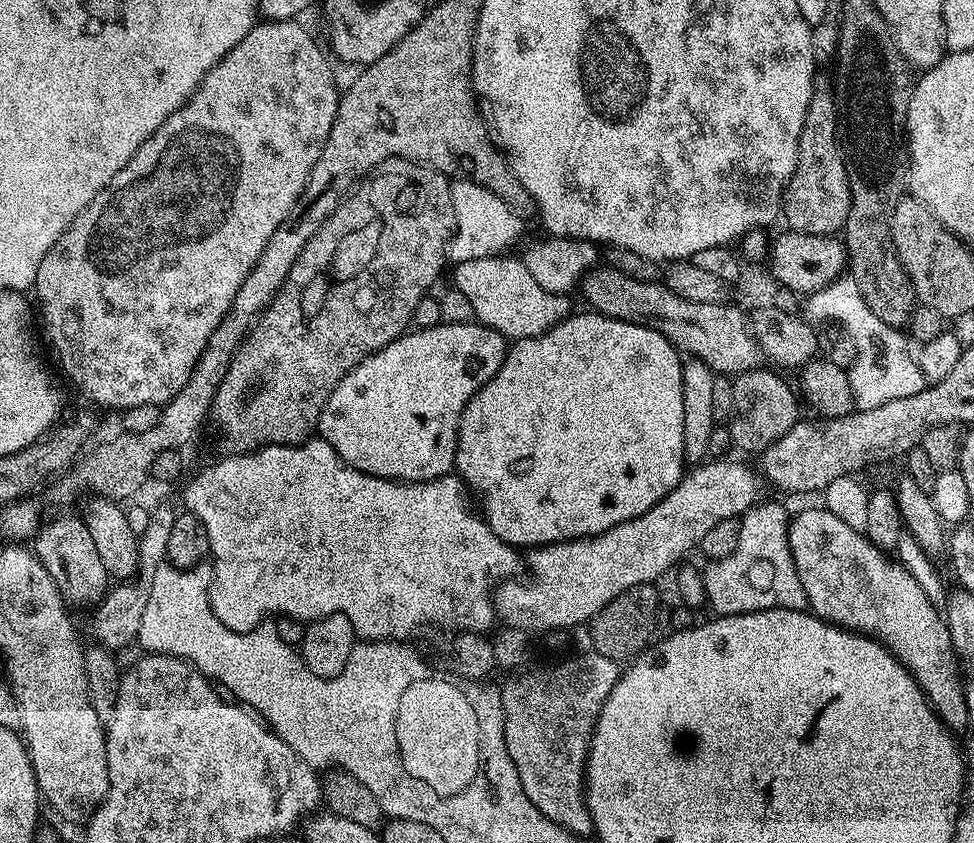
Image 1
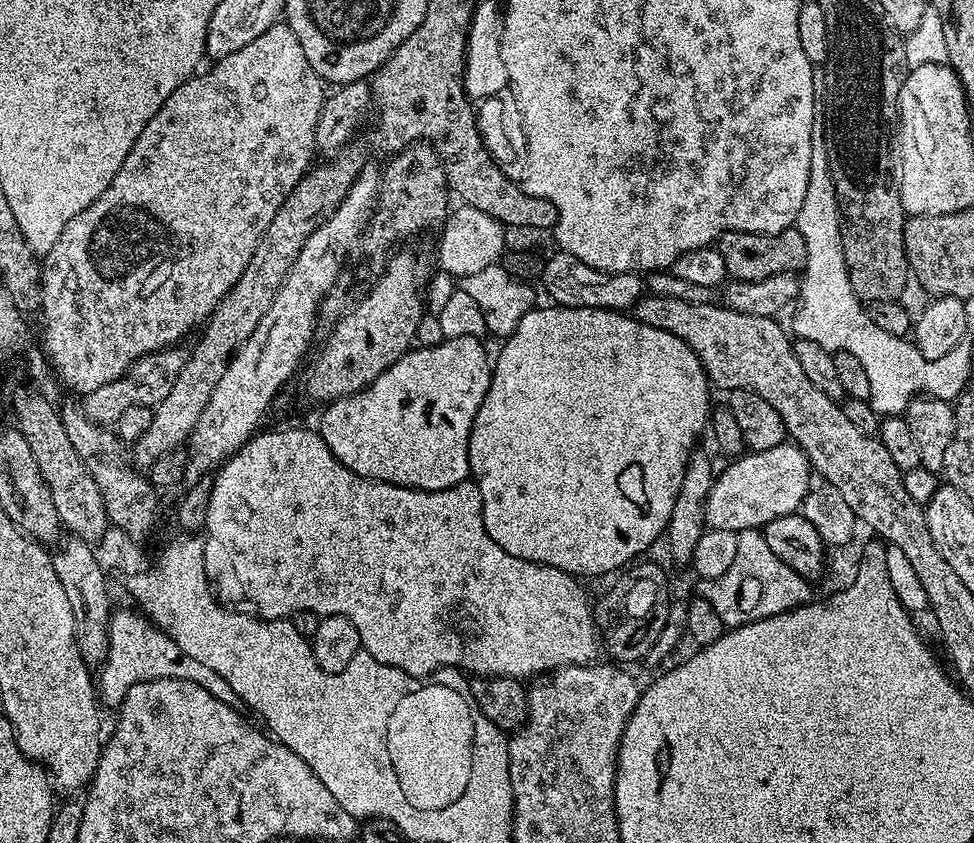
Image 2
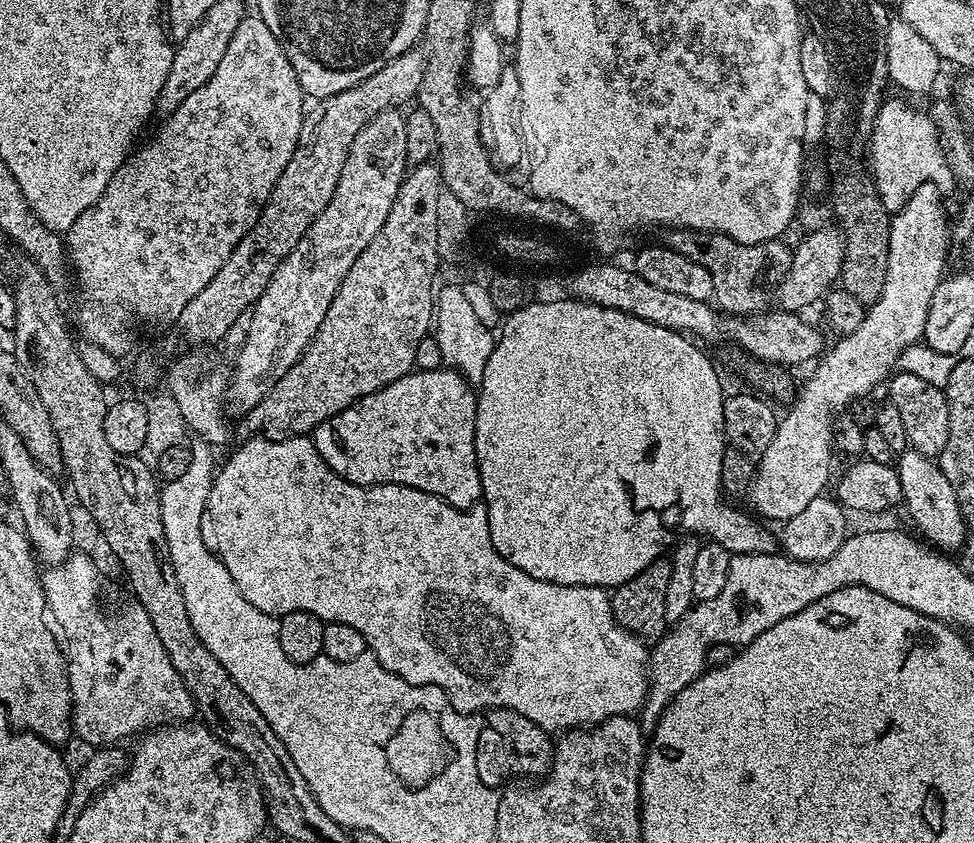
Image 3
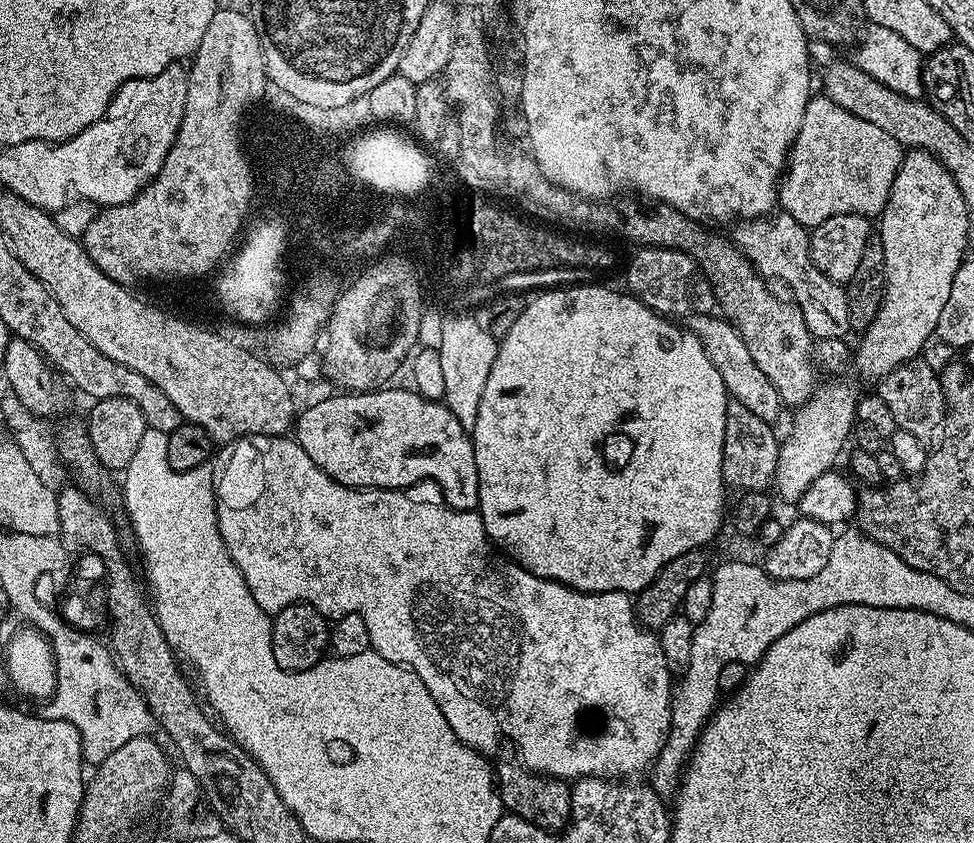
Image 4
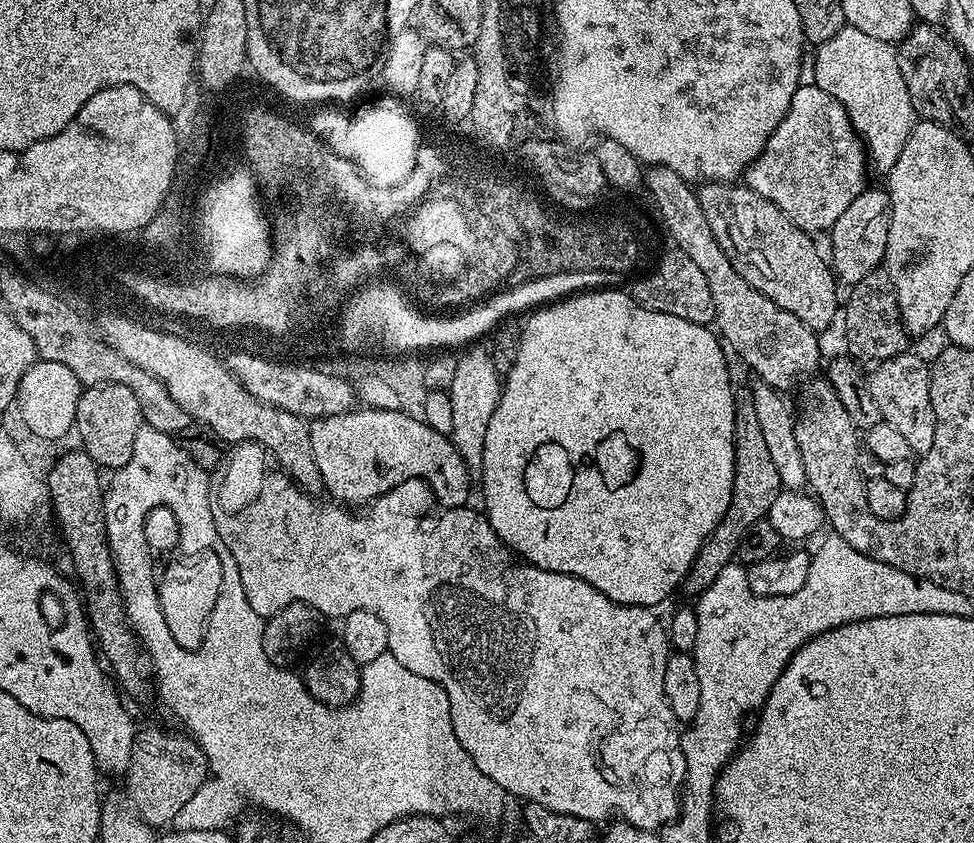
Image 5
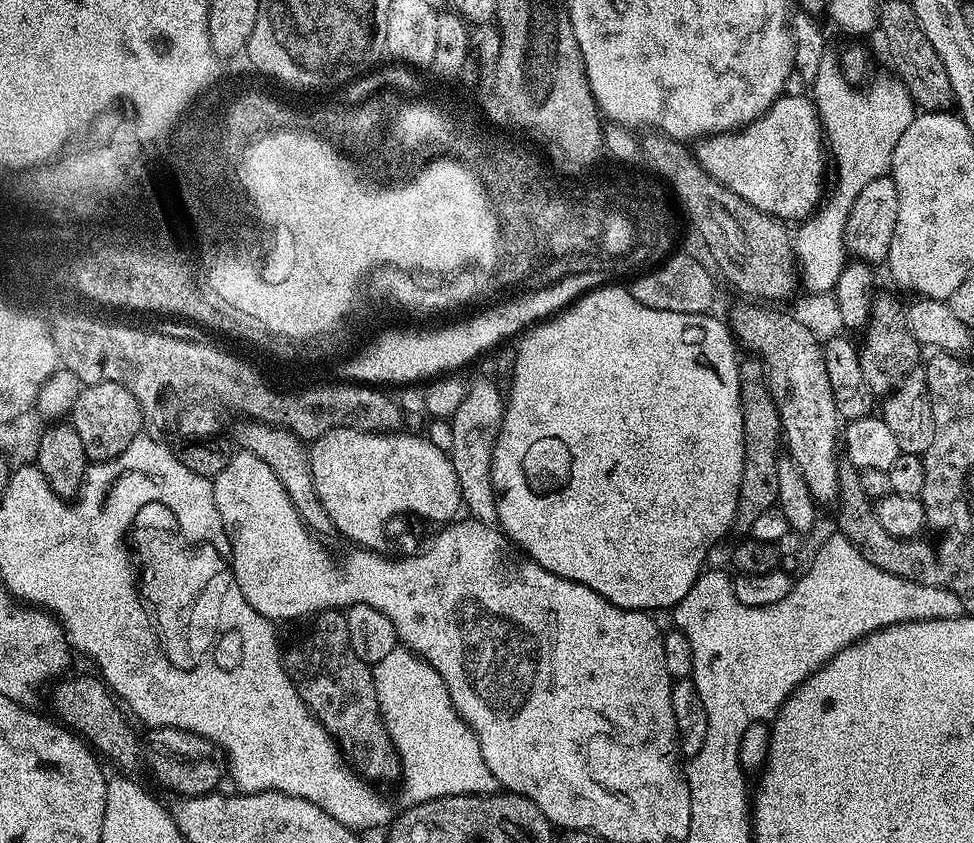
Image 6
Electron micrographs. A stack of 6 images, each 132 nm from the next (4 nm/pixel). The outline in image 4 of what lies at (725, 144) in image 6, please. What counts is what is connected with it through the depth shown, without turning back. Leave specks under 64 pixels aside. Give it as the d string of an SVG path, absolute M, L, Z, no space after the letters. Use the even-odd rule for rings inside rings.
M813 95L806 106L806 114L802 114L802 130L798 130L798 138L794 138L784 174L780 177L779 207L809 230L826 222L826 218L838 218L838 214L879 217L890 198L894 178L905 155L902 145L890 138L886 130L874 126L874 122L866 122L866 118L858 118L842 110L842 106L838 106L829 96Z

